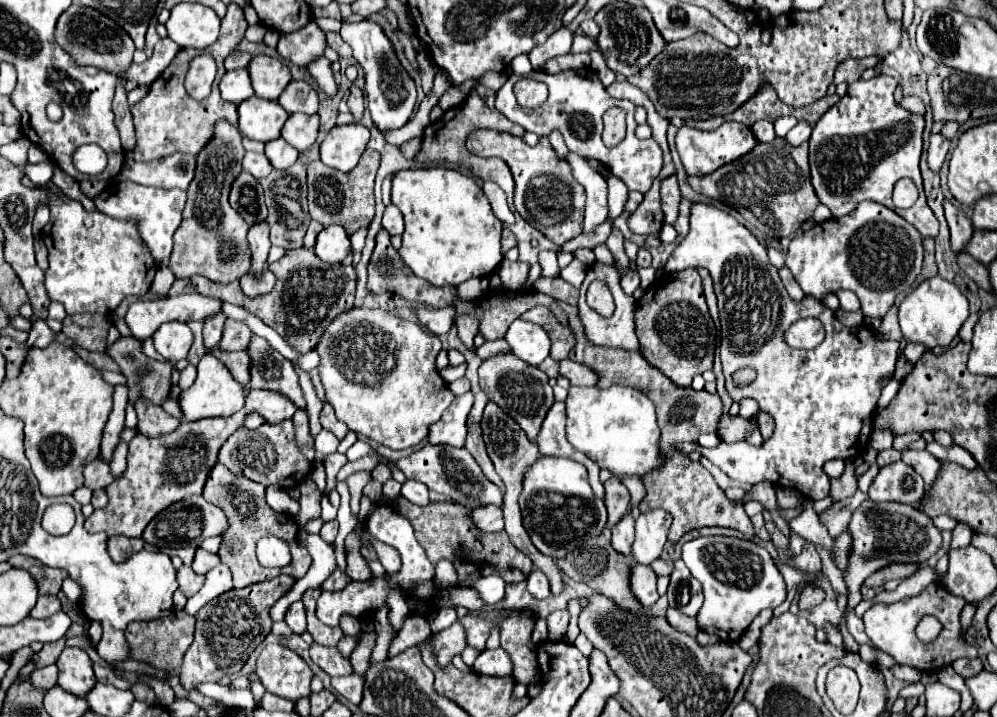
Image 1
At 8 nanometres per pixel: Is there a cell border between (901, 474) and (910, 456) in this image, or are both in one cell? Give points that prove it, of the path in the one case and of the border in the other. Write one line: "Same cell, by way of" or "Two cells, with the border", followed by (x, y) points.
Two cells, with the border (902, 460), (907, 465), (913, 467), (913, 469), (923, 478), (924, 481), (923, 496), (917, 502), (911, 504)

